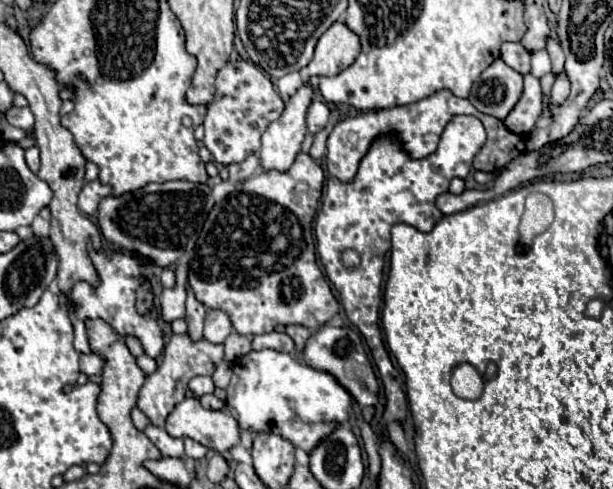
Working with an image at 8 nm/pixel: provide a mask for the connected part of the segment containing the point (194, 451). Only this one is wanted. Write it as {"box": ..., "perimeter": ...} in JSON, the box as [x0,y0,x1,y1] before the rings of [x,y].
{"box":[184,439,206,459],"perimeter":[[[184,439],[184,445],[186,445],[186,455],[188,457],[192,457],[192,459],[202,459],[202,457],[206,457],[206,447],[204,445],[200,445],[198,441],[194,441],[194,439]]]}

